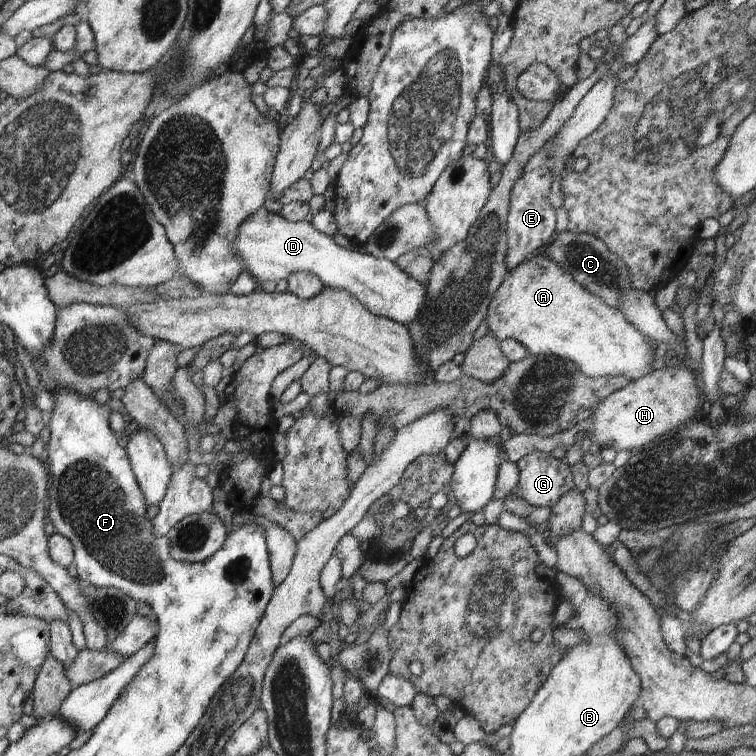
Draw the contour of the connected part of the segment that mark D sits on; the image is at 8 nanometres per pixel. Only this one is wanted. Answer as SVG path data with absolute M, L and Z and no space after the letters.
M264 206L240 224L234 250L245 264L245 270L258 283L265 280L277 283L294 272L312 272L325 287L340 288L354 296L372 314L403 325L414 322L424 307L426 286L400 270L395 262L376 258L370 253L346 250L333 237L316 230L312 223L290 222L280 214L269 212Z

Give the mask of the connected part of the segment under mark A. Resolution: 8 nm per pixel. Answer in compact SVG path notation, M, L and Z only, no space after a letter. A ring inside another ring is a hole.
M542 255L532 256L507 272L502 284L491 295L486 321L489 334L496 340L513 338L523 344L530 355L556 356L570 360L580 368L580 372L584 372L584 376L590 378L624 376L629 381L638 380L652 372L655 356L662 353L655 351L652 348L653 342L643 332L638 332L618 309L582 288L554 260Z

